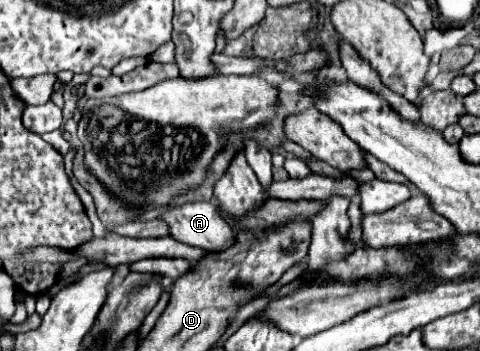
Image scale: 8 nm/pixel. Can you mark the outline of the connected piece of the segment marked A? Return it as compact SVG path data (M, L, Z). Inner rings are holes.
M188 202L166 212L162 220L170 224L172 238L208 252L222 252L236 242L234 230L212 202Z

